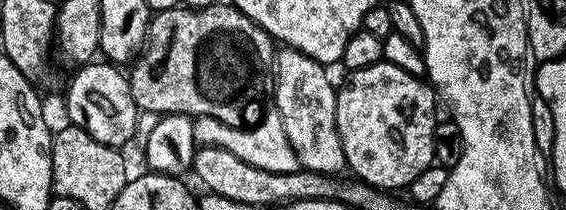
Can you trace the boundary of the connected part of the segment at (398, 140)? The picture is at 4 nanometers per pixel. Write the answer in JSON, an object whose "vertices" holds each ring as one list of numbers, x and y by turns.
{"vertices":[[380,62,373,66,354,69,351,76,342,85,338,85,337,98,337,134,341,134,341,146,345,150,347,168,354,179,371,184,376,190,410,189,413,178,421,170,435,163,433,134,437,123,435,99,437,93,426,79,405,74,401,66]]}

